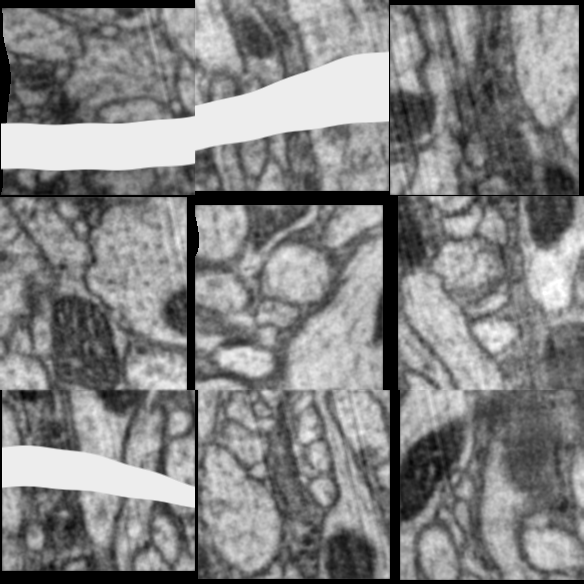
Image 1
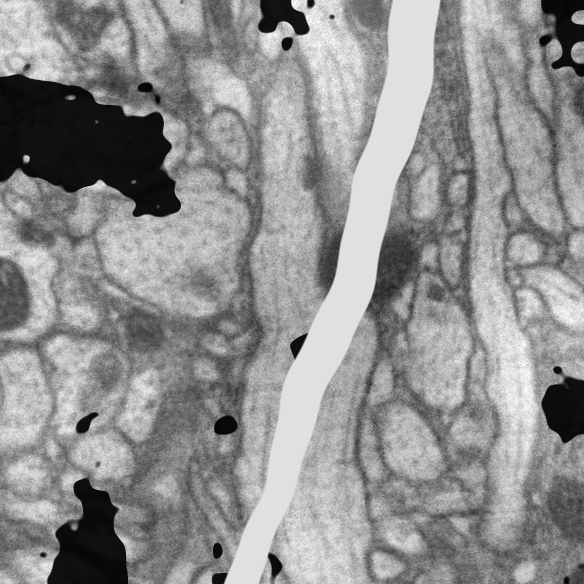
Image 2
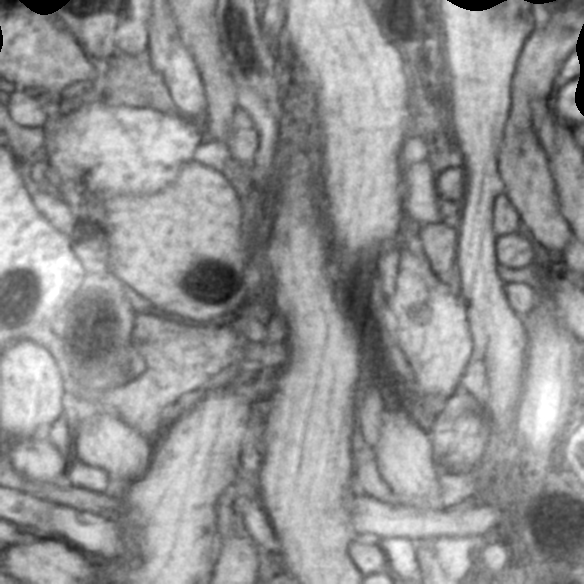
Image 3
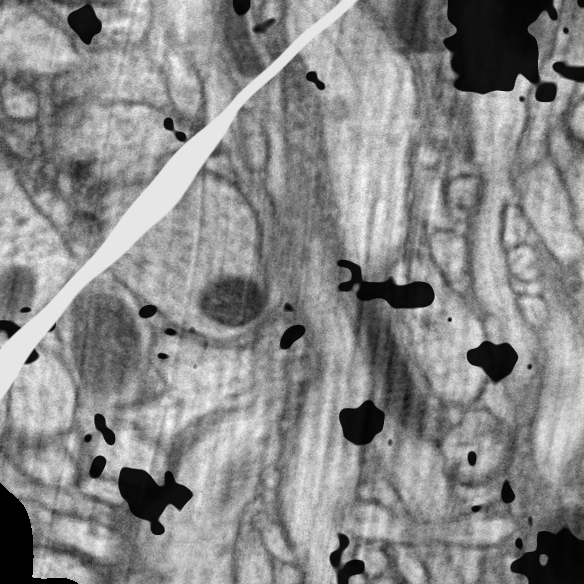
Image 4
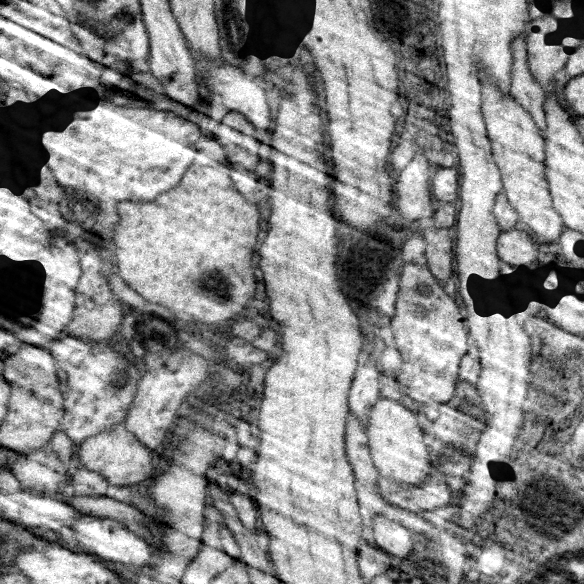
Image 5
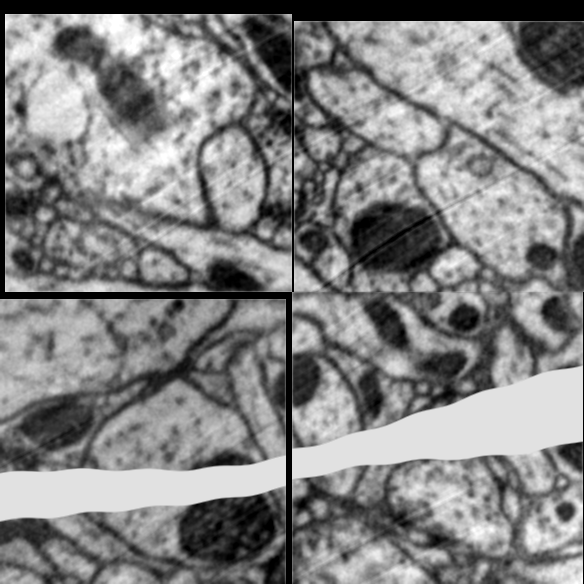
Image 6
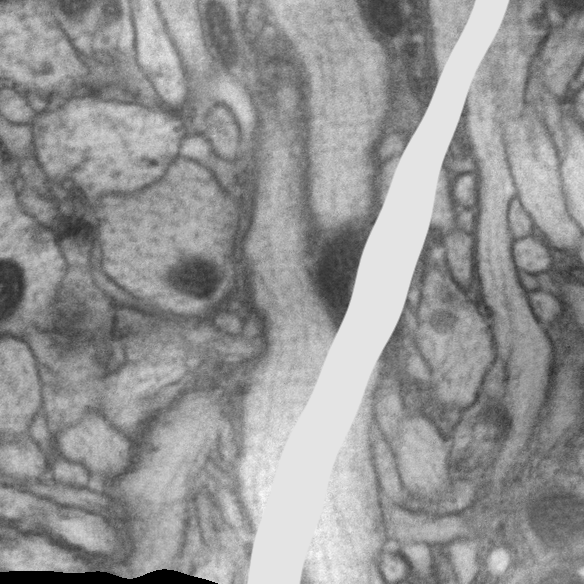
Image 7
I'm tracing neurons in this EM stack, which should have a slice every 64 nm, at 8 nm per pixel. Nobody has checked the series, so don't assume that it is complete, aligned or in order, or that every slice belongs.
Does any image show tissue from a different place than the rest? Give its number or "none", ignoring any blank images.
6

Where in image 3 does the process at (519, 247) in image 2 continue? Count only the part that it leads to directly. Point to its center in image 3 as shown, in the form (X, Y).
(513, 251)

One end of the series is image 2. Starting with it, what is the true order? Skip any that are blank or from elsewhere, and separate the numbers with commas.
2, 5, 7, 3, 4, 1

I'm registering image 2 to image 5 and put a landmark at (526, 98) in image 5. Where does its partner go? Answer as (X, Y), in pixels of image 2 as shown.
(541, 102)

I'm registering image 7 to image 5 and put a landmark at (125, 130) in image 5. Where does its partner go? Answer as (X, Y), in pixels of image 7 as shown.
(112, 126)

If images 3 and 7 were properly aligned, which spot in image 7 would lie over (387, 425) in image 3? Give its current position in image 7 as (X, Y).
(409, 433)

